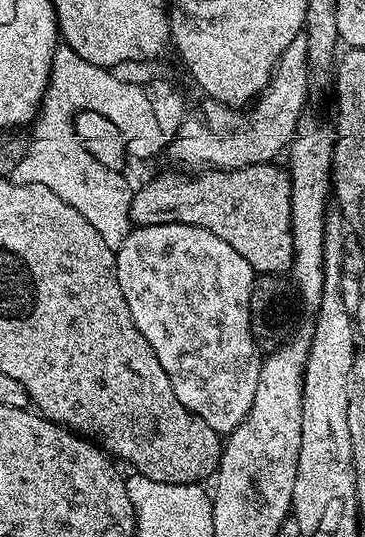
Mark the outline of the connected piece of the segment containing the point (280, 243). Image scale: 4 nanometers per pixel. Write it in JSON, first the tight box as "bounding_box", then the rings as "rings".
{"bounding_box":[129,162,293,275],"rings":[[[273,162],[257,163],[241,169],[205,168],[188,178],[188,173],[161,174],[133,191],[129,220],[134,227],[182,222],[188,226],[207,228],[227,240],[257,274],[284,275],[293,265],[293,228],[291,226],[291,180],[284,165]]]}

